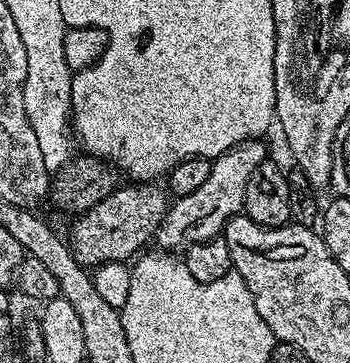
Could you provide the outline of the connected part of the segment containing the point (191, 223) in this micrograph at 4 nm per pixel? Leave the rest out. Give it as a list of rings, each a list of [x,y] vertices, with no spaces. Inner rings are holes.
[[[261,138],[245,140],[240,146],[224,152],[213,160],[213,169],[207,182],[195,190],[195,194],[176,197],[170,203],[169,212],[157,231],[156,243],[165,250],[184,250],[190,244],[198,244],[204,240],[220,237],[226,224],[244,209],[247,194],[247,178],[267,158],[266,141]],[[178,248],[178,249],[177,249]]]

